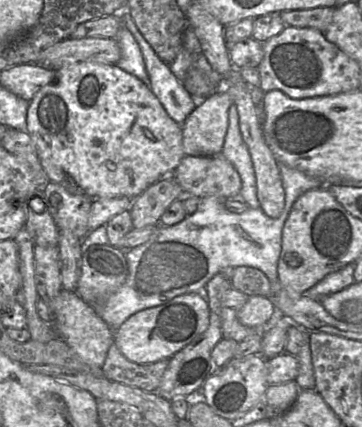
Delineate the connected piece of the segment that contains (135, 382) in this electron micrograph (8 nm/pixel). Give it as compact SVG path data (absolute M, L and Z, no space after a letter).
M113 342L102 367L102 376L144 392L156 392L161 384L169 359L149 364L136 364L126 359Z

